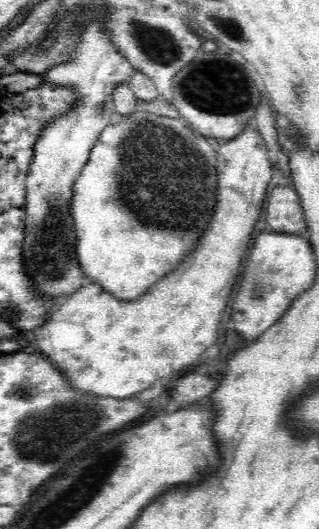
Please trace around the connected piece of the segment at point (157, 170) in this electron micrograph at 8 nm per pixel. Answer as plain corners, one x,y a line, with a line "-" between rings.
144,109
136,110
132,115
120,115
120,119
112,118
113,122
100,133
98,142
91,148
88,162
82,169
81,176
74,182
74,196
70,200
70,214
74,219
74,231
76,231
76,254
82,271
91,281
98,283
104,291
114,295
120,301
133,301
140,298
149,288
162,277
172,274
178,268
184,258
188,256
190,250
198,244
200,238
178,238
178,236
198,236
198,224
200,224
200,236
208,228
208,216
212,216
214,206
216,206
216,156
217,151
214,146
210,146
207,138
197,134
190,126
185,124
180,118
165,118
156,116

